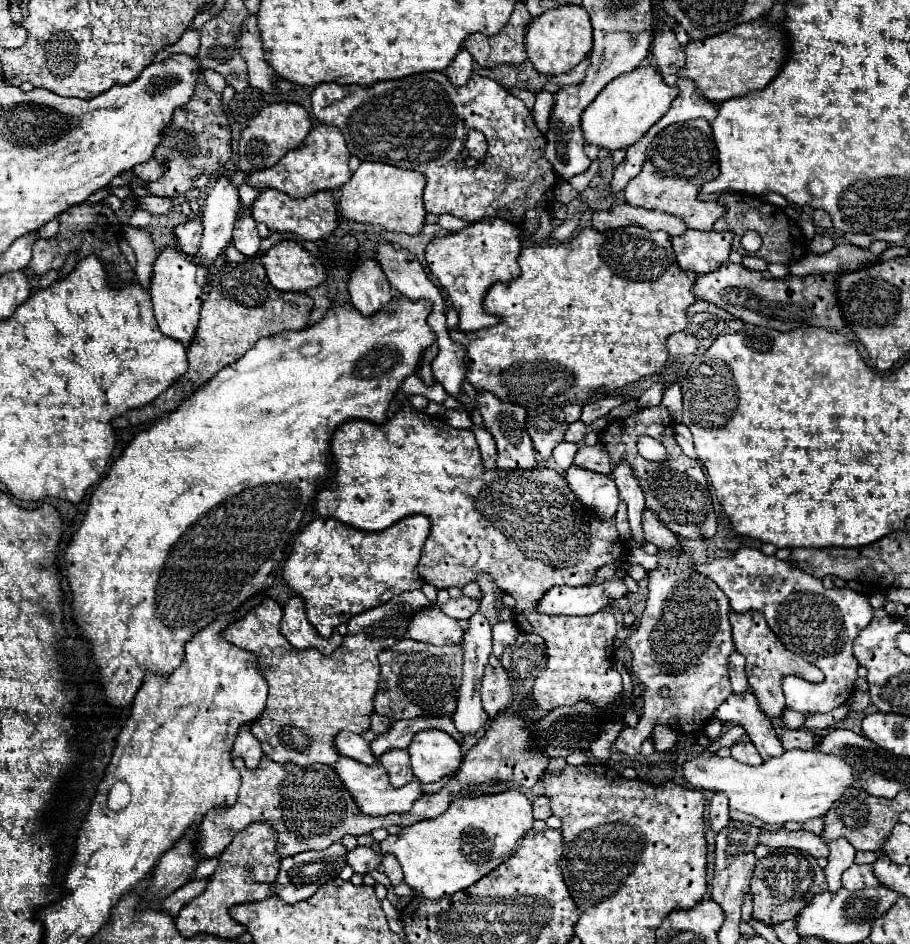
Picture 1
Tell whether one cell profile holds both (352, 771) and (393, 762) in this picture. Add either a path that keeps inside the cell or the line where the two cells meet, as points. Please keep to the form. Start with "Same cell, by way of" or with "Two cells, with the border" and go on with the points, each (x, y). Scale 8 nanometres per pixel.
Two cells, with the border (380, 761), (380, 764), (382, 764), (387, 772), (389, 783), (394, 788), (401, 788), (415, 779)

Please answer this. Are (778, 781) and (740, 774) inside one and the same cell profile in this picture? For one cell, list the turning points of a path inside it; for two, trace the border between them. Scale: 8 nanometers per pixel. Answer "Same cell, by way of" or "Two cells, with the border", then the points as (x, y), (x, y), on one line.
Same cell, by way of (759, 779)

